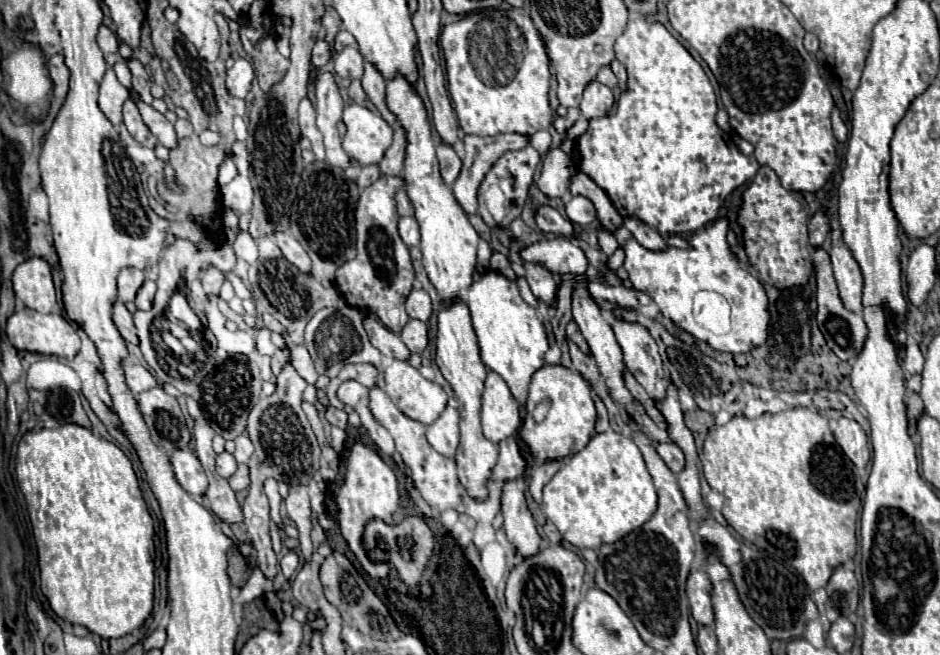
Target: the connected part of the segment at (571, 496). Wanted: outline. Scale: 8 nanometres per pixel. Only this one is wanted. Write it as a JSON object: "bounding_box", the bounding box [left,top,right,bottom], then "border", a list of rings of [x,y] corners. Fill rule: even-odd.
{"bounding_box":[541,431,657,549],"border":[[[615,431],[597,433],[591,437],[589,445],[579,453],[565,459],[565,465],[555,473],[555,477],[543,487],[541,509],[547,519],[561,531],[567,543],[583,549],[599,549],[603,543],[615,543],[633,529],[639,529],[657,509],[657,493],[653,479],[645,467],[643,455],[631,437],[623,437]]]}

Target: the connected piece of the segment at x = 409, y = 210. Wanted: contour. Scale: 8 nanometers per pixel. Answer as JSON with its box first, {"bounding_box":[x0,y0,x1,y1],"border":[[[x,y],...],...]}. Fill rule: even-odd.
{"bounding_box":[395,189,413,217],"border":[[[401,189],[395,199],[397,199],[397,211],[399,211],[399,215],[401,215],[401,217],[405,217],[405,215],[411,217],[411,215],[413,215],[413,205],[411,205],[407,193]]]}

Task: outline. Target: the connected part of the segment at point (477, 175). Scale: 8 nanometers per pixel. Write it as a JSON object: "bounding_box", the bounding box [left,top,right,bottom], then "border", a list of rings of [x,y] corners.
{"bounding_box":[451,133,529,215],"border":[[[505,133],[495,137],[465,135],[463,143],[465,143],[463,169],[451,189],[463,211],[467,215],[473,215],[477,213],[477,191],[487,171],[503,153],[523,149],[529,143],[529,137],[517,133]]]}

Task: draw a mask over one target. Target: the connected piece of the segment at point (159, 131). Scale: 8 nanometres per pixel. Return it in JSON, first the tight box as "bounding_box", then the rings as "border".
{"bounding_box":[131,91,177,149],"border":[[[131,91],[131,99],[137,103],[141,117],[145,121],[145,125],[149,127],[149,131],[159,139],[159,143],[167,149],[175,149],[177,147],[177,133],[173,129],[173,125],[165,119],[165,115],[161,115],[159,111],[155,111],[151,105],[145,105],[143,101],[139,101],[139,97]]]}

